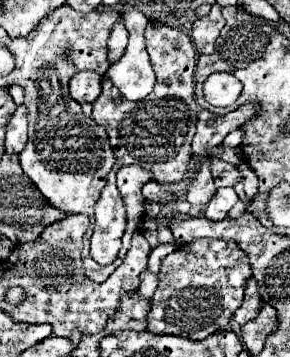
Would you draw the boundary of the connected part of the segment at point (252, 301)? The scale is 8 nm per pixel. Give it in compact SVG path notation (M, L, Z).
M250 278L246 282L246 294L244 294L244 302L242 306L234 312L234 318L236 322L242 326L246 324L248 320L254 320L260 312L260 304L262 304L262 298L260 298L260 292L258 292L258 284L254 278Z

